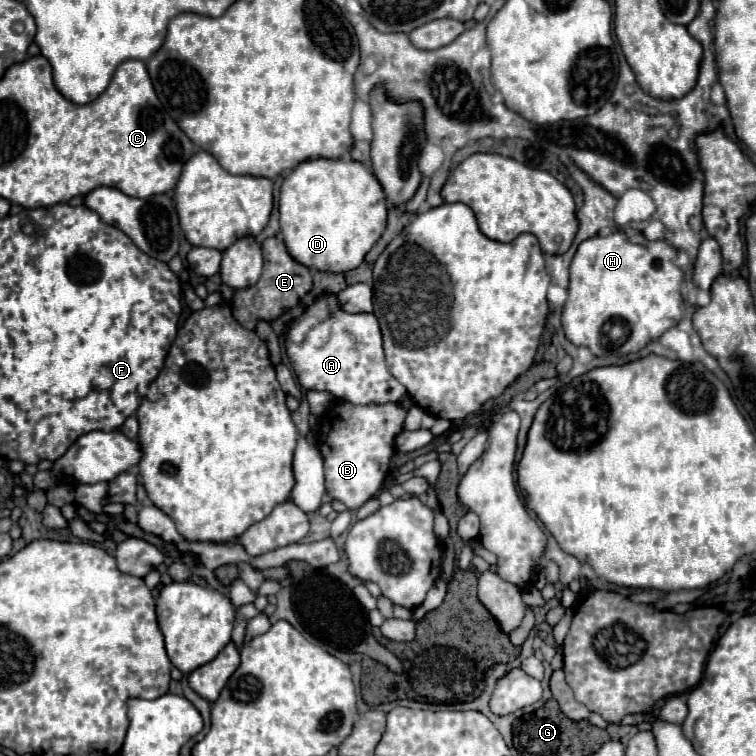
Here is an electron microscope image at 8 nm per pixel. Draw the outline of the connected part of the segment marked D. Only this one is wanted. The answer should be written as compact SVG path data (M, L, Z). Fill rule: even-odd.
M316 158L298 164L282 182L280 188L280 230L284 236L284 244L300 264L308 268L316 268L322 272L348 272L362 264L364 256L370 248L380 240L386 228L386 196L376 176L364 168L360 162L340 158Z

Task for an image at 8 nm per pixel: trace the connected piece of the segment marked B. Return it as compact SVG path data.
M334 402L332 408L320 416L318 450L324 458L326 492L332 500L344 502L350 510L358 510L382 486L390 472L390 458L394 454L394 436L404 428L406 410L400 404L350 404Z

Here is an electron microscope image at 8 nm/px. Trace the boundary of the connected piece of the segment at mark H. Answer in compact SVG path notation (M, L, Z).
M612 232L612 234L602 234L584 240L578 246L578 252L572 260L570 266L570 286L568 286L568 300L562 310L562 326L566 332L566 338L574 346L584 346L592 354L600 354L600 344L602 344L602 324L610 318L622 318L630 324L630 336L628 340L622 342L626 344L626 354L636 354L640 352L650 340L660 338L668 328L676 326L682 320L682 270L674 264L676 258L676 248L670 246L664 240L648 240L644 234L634 234L628 236L626 232Z

